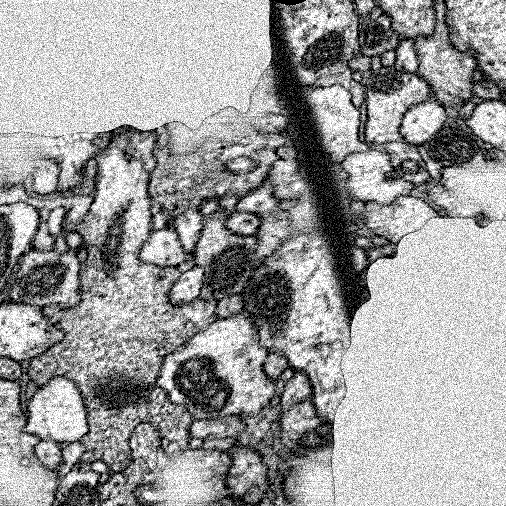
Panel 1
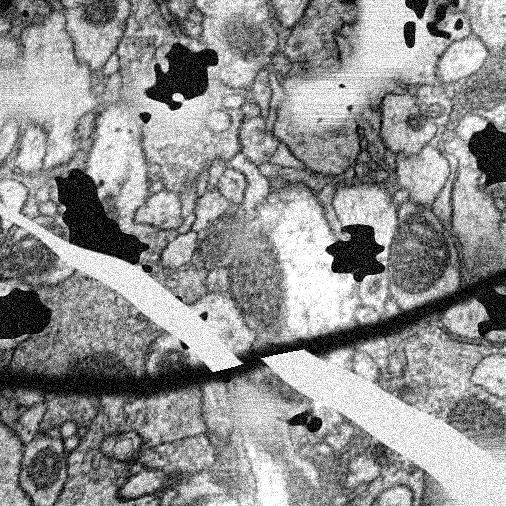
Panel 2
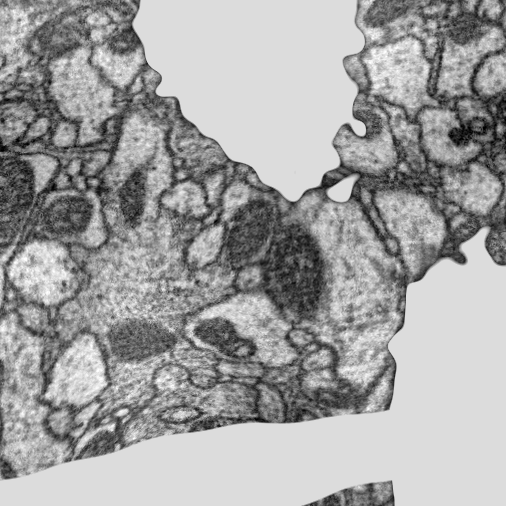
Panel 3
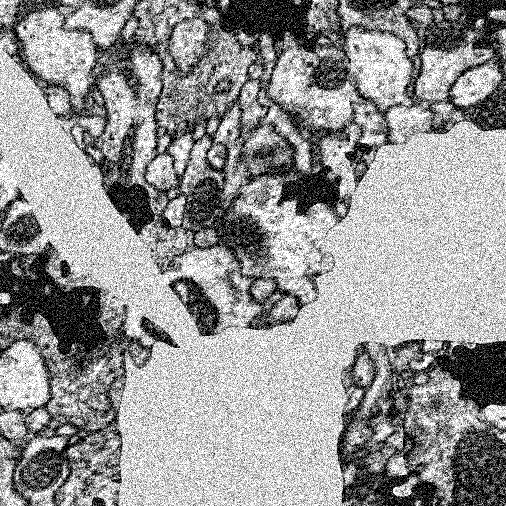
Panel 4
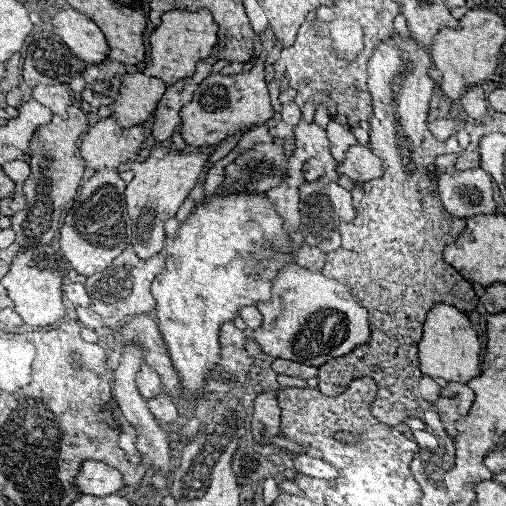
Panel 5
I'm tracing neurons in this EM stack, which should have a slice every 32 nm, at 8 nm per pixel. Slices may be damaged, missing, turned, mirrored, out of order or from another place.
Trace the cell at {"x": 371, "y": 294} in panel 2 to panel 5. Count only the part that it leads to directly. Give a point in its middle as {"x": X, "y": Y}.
{"x": 159, "y": 186}

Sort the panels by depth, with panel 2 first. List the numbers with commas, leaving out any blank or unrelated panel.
2, 3, 1, 4, 5

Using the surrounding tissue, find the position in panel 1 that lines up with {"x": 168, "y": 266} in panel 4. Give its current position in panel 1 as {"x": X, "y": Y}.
{"x": 179, "y": 344}

